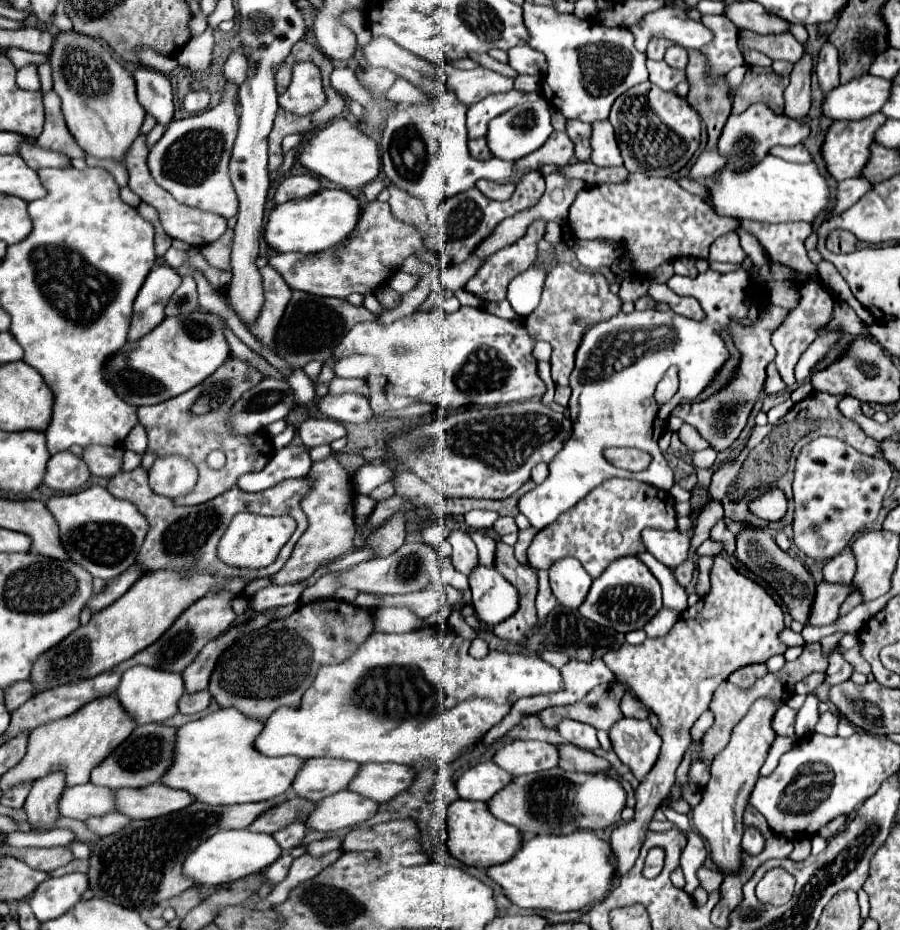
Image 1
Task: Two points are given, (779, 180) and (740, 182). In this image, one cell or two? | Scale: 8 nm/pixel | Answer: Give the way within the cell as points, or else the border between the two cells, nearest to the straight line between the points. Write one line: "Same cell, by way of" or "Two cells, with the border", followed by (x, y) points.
Same cell, by way of (759, 191)

